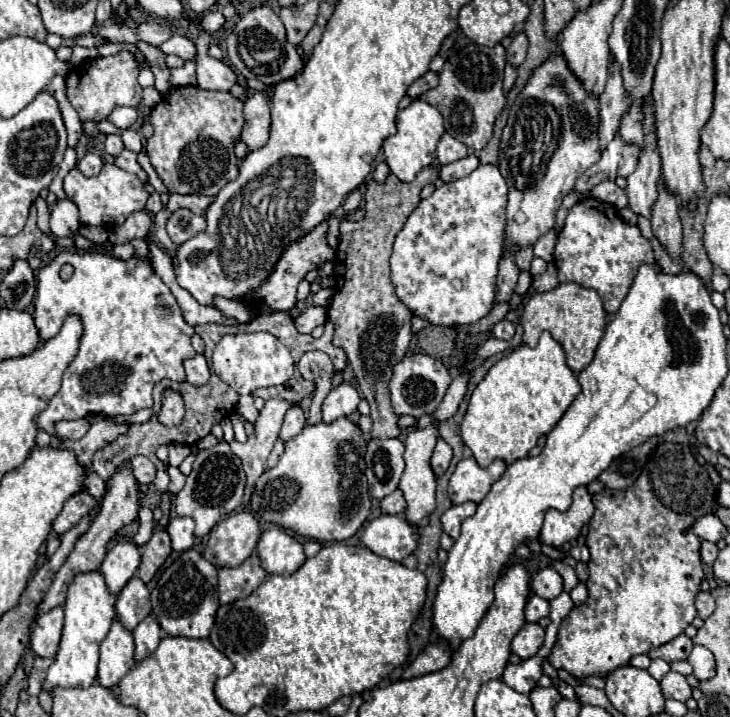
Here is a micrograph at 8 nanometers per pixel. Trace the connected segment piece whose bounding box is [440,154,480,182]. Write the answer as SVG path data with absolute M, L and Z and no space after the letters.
M474 154L466 156L466 158L462 158L462 160L456 160L456 162L452 162L452 164L446 164L446 166L440 168L440 180L442 180L442 182L454 182L454 180L458 180L458 178L464 178L464 176L468 176L478 164L480 164L480 162L478 162L478 158L476 158Z

